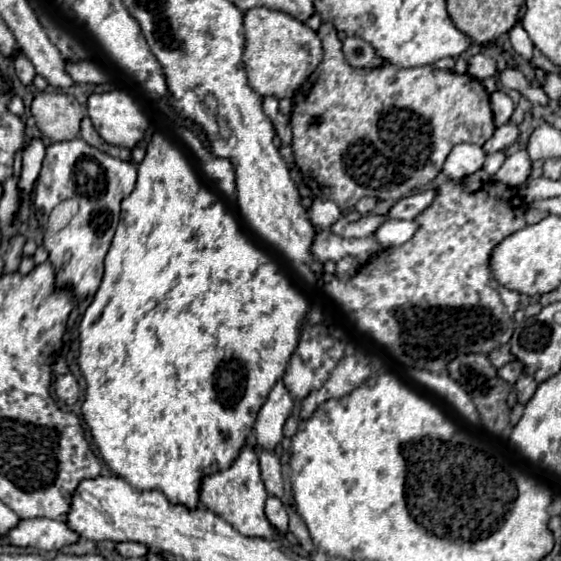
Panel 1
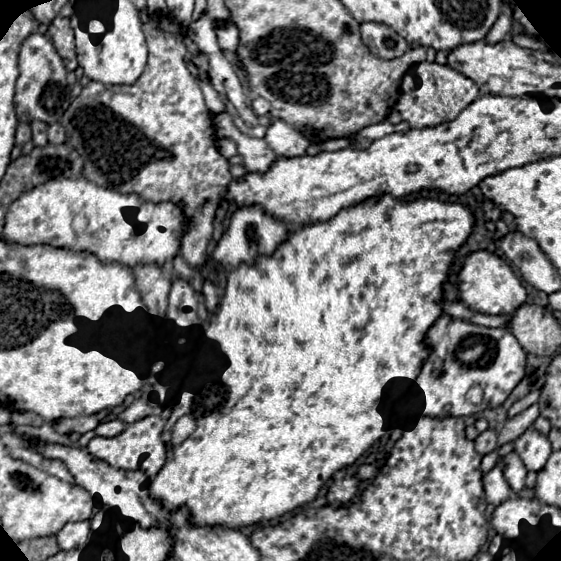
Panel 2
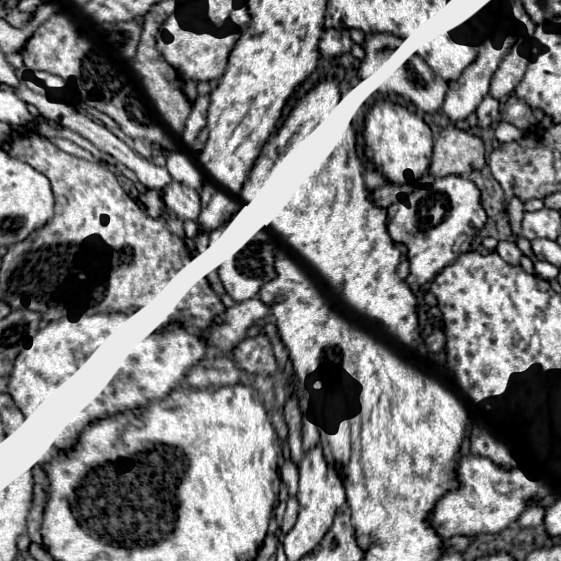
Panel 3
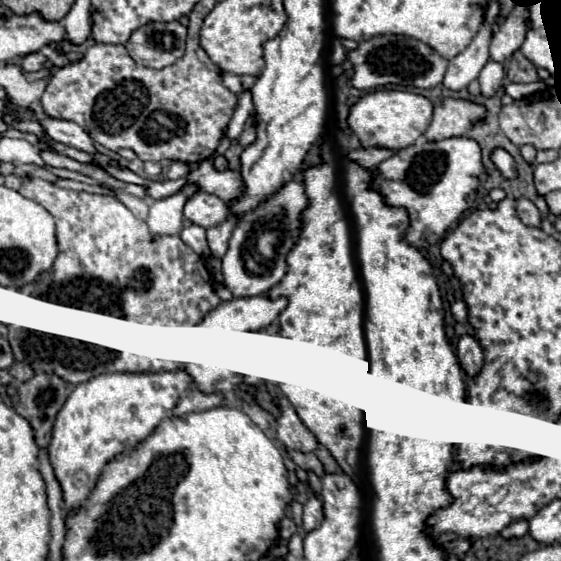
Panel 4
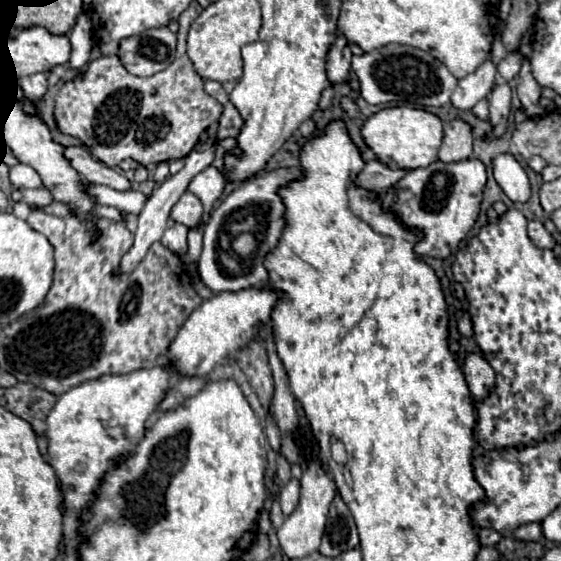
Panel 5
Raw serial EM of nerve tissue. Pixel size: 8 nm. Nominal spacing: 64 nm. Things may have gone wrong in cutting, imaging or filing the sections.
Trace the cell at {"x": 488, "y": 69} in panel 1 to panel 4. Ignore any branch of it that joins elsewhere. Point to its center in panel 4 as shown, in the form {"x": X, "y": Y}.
{"x": 33, "y": 63}

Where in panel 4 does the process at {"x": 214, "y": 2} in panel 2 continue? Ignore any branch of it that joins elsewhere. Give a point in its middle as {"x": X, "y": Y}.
{"x": 63, "y": 132}

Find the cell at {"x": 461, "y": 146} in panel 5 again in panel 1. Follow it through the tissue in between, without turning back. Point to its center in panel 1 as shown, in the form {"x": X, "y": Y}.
{"x": 57, "y": 115}

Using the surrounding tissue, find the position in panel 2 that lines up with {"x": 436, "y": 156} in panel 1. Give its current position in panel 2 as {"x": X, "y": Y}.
{"x": 247, "y": 44}

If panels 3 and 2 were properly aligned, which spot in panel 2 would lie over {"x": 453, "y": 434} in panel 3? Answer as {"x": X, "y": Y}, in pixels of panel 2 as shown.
{"x": 253, "y": 517}

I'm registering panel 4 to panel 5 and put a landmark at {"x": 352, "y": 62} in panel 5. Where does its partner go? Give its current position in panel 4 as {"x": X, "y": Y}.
{"x": 340, "y": 50}

